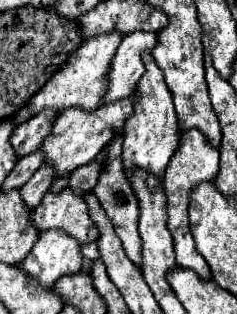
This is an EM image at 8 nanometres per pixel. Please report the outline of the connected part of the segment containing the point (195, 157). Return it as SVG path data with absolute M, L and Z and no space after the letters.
M185 131L181 135L181 147L171 157L167 171L165 171L165 177L163 177L163 189L167 195L167 215L169 215L167 225L169 225L169 231L171 231L173 241L175 241L177 265L185 267L185 269L193 269L199 275L199 279L203 279L203 281L211 279L211 269L209 269L207 261L197 253L191 229L189 229L191 227L189 195L191 195L191 189L195 189L199 183L213 181L217 173L219 173L219 151L215 151L199 131Z

